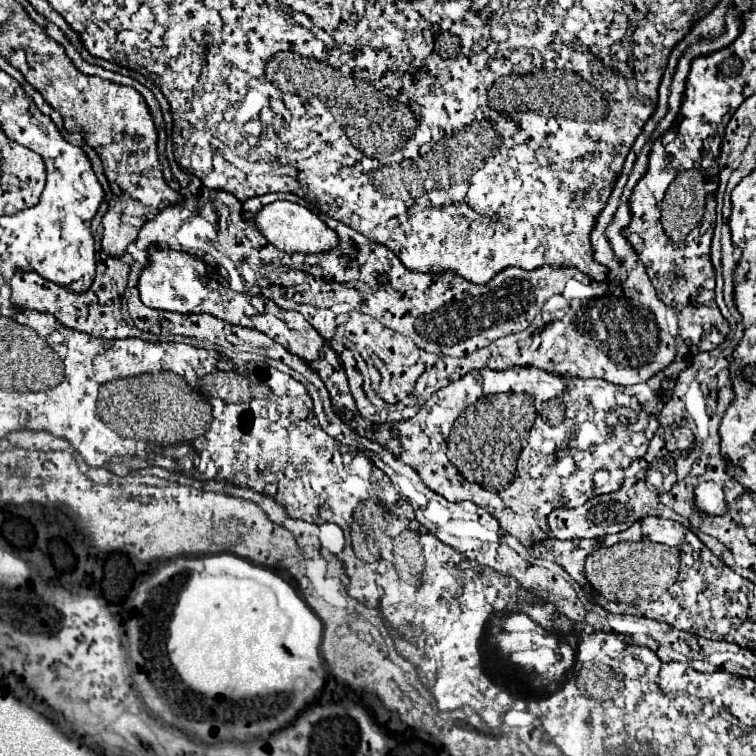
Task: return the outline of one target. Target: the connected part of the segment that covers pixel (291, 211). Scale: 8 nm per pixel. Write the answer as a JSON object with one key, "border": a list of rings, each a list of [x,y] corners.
{"border":[[[272,202],[268,206],[264,206],[258,214],[256,214],[256,224],[260,228],[260,232],[268,238],[268,242],[272,242],[276,248],[284,250],[284,252],[298,252],[298,254],[320,254],[320,252],[330,252],[340,244],[338,234],[328,228],[320,216],[316,216],[310,208],[304,208],[300,204],[294,202]]]}

